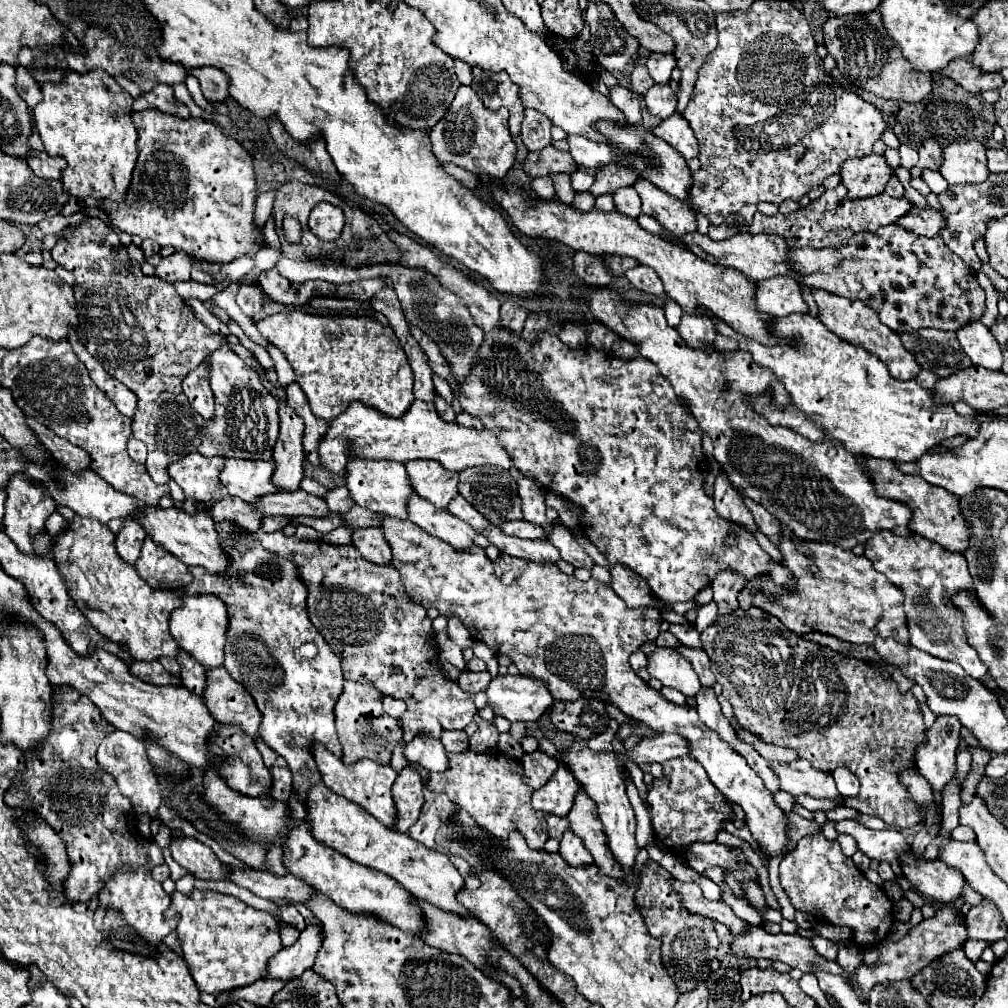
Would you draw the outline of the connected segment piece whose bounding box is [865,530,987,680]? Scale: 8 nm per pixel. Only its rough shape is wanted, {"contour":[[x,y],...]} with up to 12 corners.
{"contour":[[881,530],[865,544],[903,590],[911,644],[981,680],[951,594],[961,552]]}

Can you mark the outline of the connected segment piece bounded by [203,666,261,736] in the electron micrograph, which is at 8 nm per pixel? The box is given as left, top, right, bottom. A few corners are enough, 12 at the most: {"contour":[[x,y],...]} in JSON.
{"contour":[[223,666],[209,668],[203,702],[215,720],[261,724],[253,696]]}

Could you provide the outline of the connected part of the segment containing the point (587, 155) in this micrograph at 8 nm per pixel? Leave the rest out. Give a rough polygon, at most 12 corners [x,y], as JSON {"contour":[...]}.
{"contour":[[569,136],[573,160],[583,168],[615,164],[609,144]]}

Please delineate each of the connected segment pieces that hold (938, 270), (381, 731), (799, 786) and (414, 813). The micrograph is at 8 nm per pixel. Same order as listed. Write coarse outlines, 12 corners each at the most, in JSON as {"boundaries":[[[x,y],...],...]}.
{"boundaries":[[[899,224],[789,250],[809,288],[899,334],[979,322],[985,290]],[[345,682],[335,706],[341,760],[389,764],[403,738],[375,686]],[[807,760],[773,762],[781,788],[845,806],[829,772]],[[403,768],[393,792],[397,822],[407,832],[423,804],[421,776]]]}

